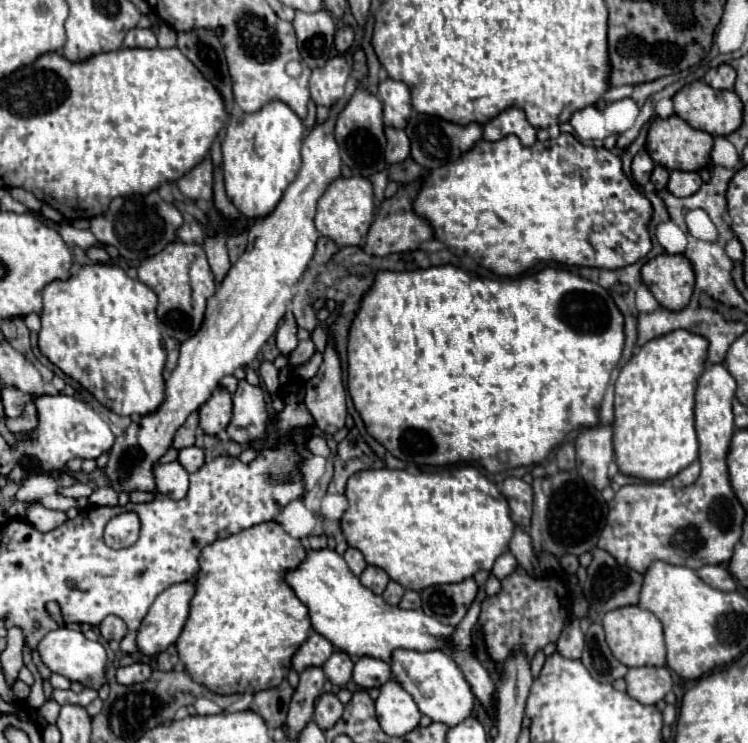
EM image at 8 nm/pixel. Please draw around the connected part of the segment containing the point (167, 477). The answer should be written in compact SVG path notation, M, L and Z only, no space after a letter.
M172 461L172 463L166 463L166 465L156 465L154 477L156 477L156 489L160 493L168 495L174 501L186 497L188 473L178 461Z

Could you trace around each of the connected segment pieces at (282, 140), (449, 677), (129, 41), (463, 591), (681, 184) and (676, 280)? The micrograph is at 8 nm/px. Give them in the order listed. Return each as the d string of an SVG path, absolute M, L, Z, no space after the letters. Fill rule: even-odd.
M270 101L256 113L234 111L222 141L224 185L236 209L250 219L270 215L286 187L296 179L302 157L300 147L304 125L298 115L282 101Z
M398 649L392 655L392 671L396 673L396 681L408 689L408 693L414 697L418 709L428 715L432 721L444 723L448 727L454 727L462 723L466 717L474 711L474 693L464 679L462 669L456 665L456 661L444 653L444 651L432 651L432 653L420 653L420 651L406 651Z
M130 29L126 33L126 39L124 39L124 47L156 47L156 35L152 33L152 29Z
M474 579L428 587L424 589L424 593L420 593L424 607L428 607L422 607L422 611L430 617L436 617L438 621L444 621L446 625L458 625L474 601L476 589L478 587Z
M672 171L668 181L668 191L676 197L688 197L696 193L702 185L702 179L698 173L686 173L686 171Z
M662 253L642 267L642 281L662 307L680 311L694 291L694 269L684 255Z

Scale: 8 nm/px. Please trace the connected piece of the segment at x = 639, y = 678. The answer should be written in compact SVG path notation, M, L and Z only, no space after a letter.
M634 667L626 673L628 695L644 705L654 705L672 689L672 677L666 667Z

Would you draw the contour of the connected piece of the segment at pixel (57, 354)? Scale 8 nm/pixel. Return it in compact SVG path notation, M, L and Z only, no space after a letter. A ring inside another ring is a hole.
M94 263L84 265L78 275L66 281L52 281L46 285L42 299L42 329L38 333L38 347L42 355L46 355L56 367L116 415L150 415L162 405L166 349L156 317L158 297L148 289L148 285L138 279L130 279L114 263Z

